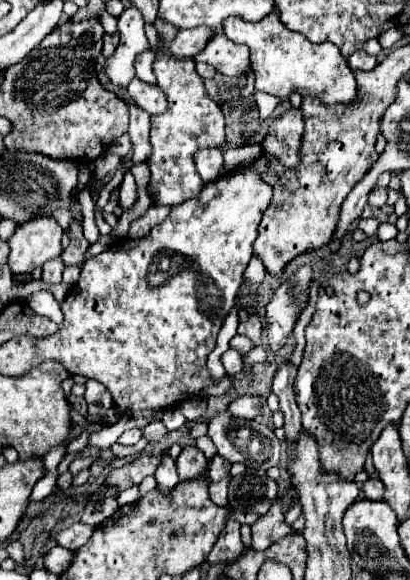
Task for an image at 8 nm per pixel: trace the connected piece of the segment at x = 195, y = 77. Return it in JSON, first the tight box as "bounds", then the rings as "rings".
{"bounds":[147,46,225,206],"rings":[[[159,46],[153,72],[157,76],[157,84],[165,90],[169,106],[163,114],[151,116],[153,150],[147,160],[151,170],[149,192],[153,192],[155,206],[175,206],[201,192],[203,180],[195,168],[195,152],[203,148],[221,148],[225,144],[225,116],[221,106],[207,96],[203,78],[197,74],[193,60],[177,60]]]}

